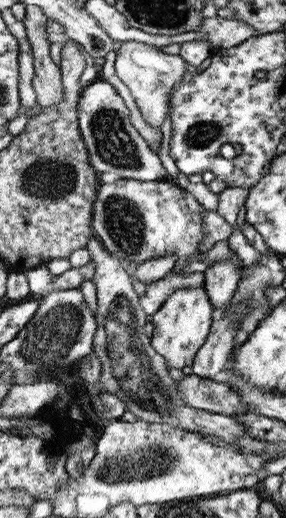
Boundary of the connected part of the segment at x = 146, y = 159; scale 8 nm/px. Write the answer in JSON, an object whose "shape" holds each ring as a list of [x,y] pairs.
{"shape":[[[97,79],[84,90],[80,102],[80,125],[93,166],[101,174],[115,172],[122,179],[142,181],[167,179],[168,172],[161,164],[161,159],[131,125],[129,109],[113,84]]]}

